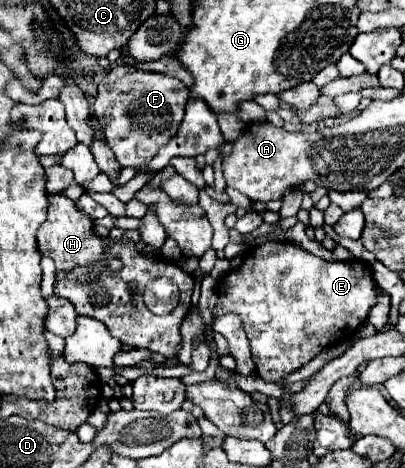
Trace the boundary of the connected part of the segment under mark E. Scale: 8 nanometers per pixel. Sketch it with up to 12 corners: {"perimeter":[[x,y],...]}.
{"perimeter":[[253,247],[219,283],[257,373],[351,339],[381,289],[363,261]]}

